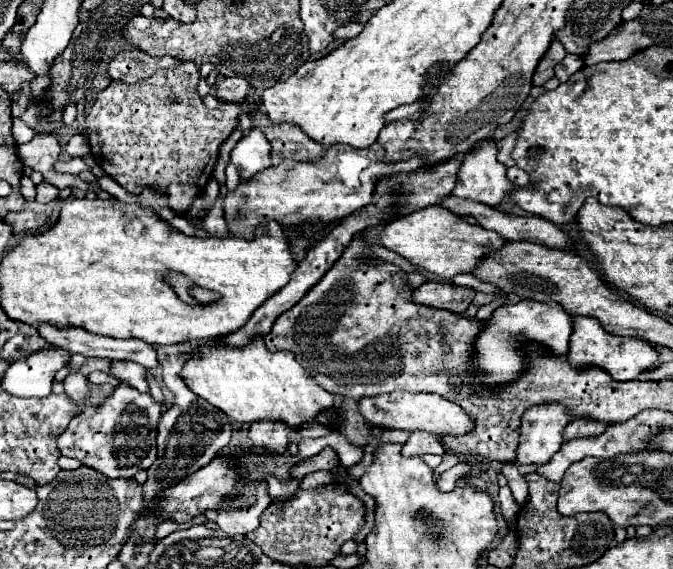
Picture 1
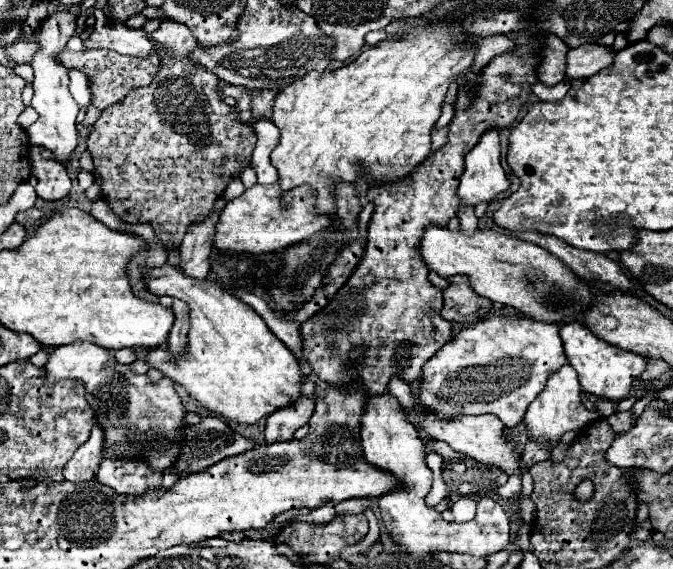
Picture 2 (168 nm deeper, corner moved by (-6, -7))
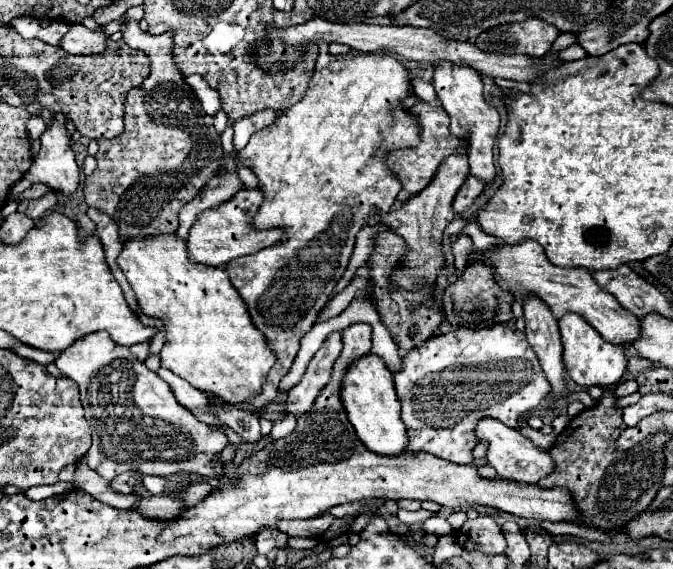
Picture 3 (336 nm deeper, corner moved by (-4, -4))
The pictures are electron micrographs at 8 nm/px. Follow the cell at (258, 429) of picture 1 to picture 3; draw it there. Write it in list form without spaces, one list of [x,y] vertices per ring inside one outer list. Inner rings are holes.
[[[334,332],[326,338],[322,348],[314,354],[302,380],[288,392],[288,400],[286,400],[288,414],[294,414],[298,418],[310,410],[320,390],[328,384],[332,374],[332,364],[340,356],[340,350],[342,350],[342,334]]]

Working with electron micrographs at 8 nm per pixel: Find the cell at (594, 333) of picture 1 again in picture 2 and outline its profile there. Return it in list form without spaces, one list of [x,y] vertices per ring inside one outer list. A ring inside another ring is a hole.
[[[562,323],[560,325],[560,337],[564,343],[568,363],[576,369],[576,373],[580,377],[582,393],[586,393],[586,395],[596,395],[596,397],[620,401],[628,395],[634,379],[646,369],[644,357],[640,357],[632,351],[624,351],[620,347],[614,347],[614,345],[598,339],[582,323]]]

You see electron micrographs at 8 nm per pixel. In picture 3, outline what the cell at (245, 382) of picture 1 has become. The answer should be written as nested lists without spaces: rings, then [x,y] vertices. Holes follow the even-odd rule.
[[[176,234],[128,240],[116,262],[128,278],[142,312],[164,320],[166,340],[160,352],[164,368],[190,382],[194,388],[208,392],[232,406],[242,404],[244,400],[250,400],[252,396],[256,396],[256,392],[260,392],[270,368],[276,364],[276,354],[268,350],[268,342],[252,324],[248,308],[236,288],[232,288],[226,270],[192,262],[188,258],[186,242]]]

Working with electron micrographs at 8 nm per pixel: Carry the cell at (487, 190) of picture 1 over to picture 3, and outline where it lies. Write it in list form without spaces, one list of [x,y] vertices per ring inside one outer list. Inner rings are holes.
[[[438,64],[434,66],[434,88],[450,118],[450,132],[458,138],[468,138],[468,156],[470,156],[470,174],[478,180],[490,184],[496,180],[494,166],[494,138],[498,134],[500,116],[498,110],[484,100],[482,78],[470,66],[458,64]]]

